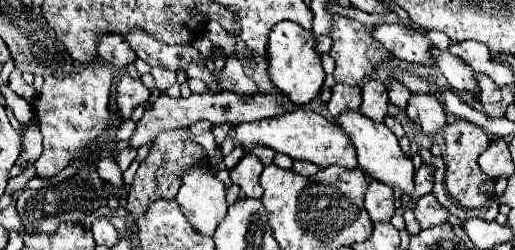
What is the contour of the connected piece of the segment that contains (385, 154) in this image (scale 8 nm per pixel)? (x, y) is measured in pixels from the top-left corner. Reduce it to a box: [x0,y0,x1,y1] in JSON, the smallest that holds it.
[337,111,415,193]

